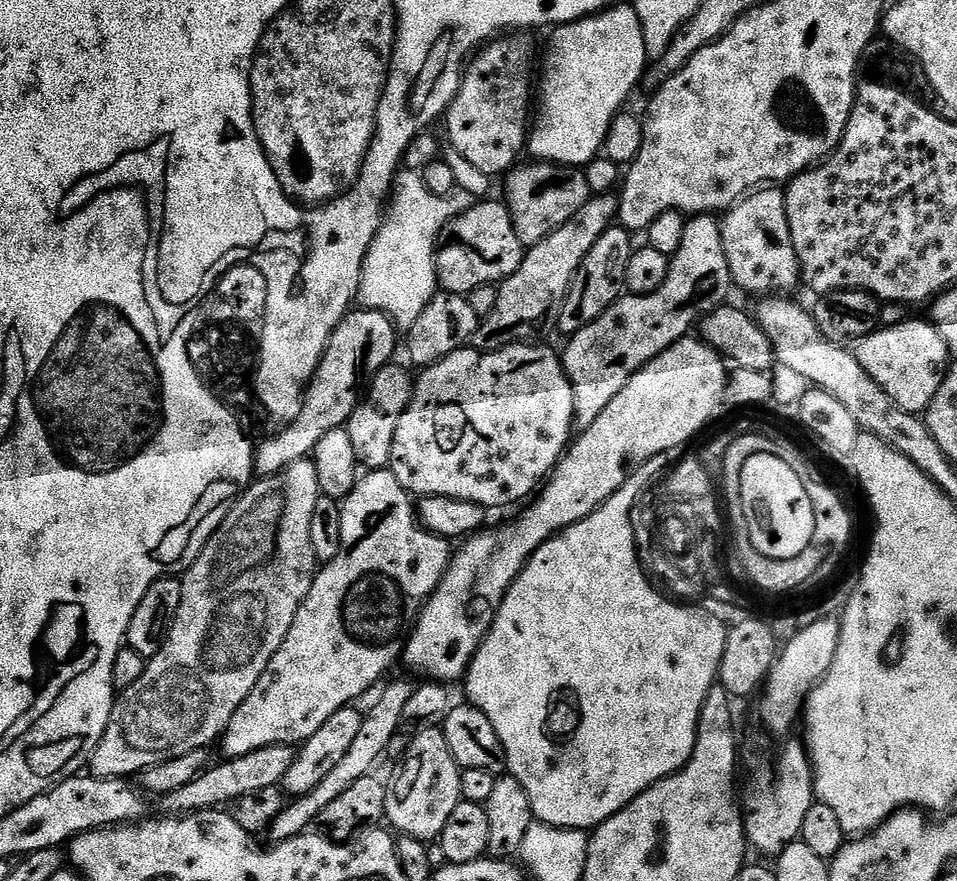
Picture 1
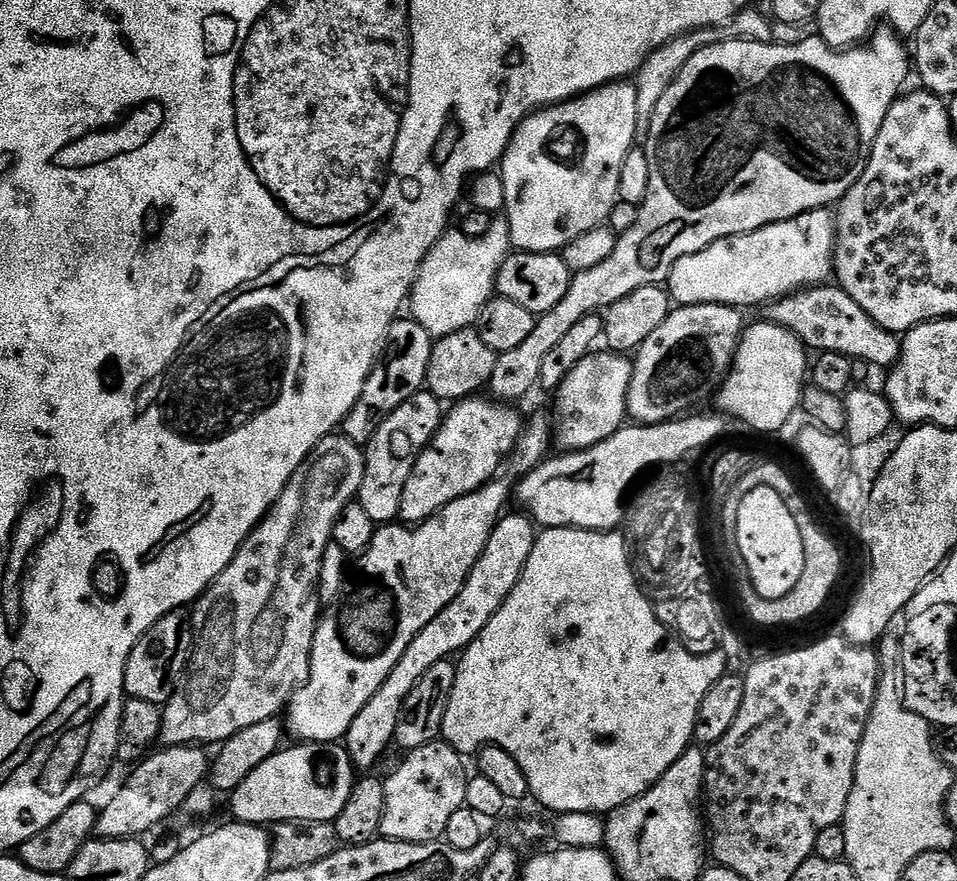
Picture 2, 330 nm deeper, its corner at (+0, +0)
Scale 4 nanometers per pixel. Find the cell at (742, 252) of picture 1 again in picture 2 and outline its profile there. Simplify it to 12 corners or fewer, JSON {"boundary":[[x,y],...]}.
{"boundary":[[838,286],[771,301],[767,319],[817,353],[887,370],[901,337]]}

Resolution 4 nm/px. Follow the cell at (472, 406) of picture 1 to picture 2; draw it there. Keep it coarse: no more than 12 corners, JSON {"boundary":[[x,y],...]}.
{"boundary":[[477,394],[447,409],[406,482],[421,524],[481,488],[525,421]]}

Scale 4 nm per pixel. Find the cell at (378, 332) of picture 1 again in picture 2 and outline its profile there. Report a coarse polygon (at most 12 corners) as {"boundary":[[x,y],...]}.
{"boundary":[[392,323],[343,435],[367,446],[425,391],[434,337]]}

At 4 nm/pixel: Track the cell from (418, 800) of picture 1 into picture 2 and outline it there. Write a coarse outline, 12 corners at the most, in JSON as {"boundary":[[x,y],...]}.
{"boundary":[[443,739],[384,780],[380,836],[435,844],[465,807],[465,757]]}

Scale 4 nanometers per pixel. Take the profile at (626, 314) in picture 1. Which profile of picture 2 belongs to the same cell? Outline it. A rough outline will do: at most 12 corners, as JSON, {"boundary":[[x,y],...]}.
{"boundary":[[593,350],[554,393],[564,452],[625,427],[632,360]]}

